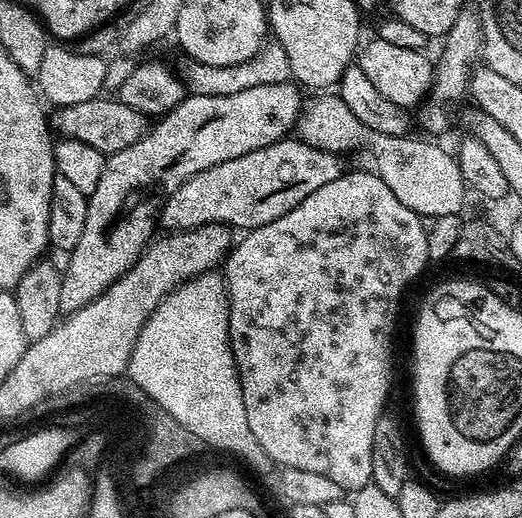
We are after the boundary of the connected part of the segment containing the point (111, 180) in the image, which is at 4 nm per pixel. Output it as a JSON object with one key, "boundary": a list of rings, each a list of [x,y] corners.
{"boundary":[[[286,81],[282,83],[268,83],[267,86],[252,87],[251,89],[239,91],[232,95],[200,95],[200,94],[188,95],[184,98],[184,100],[181,103],[179,103],[179,105],[177,105],[175,109],[171,109],[170,112],[165,114],[165,116],[163,116],[161,119],[155,120],[158,122],[156,122],[155,125],[153,122],[153,124],[151,124],[149,128],[147,128],[144,136],[142,136],[141,139],[138,140],[136,143],[132,143],[132,147],[124,147],[124,151],[116,151],[115,153],[109,154],[109,156],[107,156],[106,162],[104,163],[104,175],[100,175],[100,184],[96,186],[96,191],[92,191],[90,194],[88,194],[88,219],[84,219],[84,235],[80,235],[80,243],[76,243],[76,247],[74,248],[74,250],[71,251],[70,254],[68,254],[67,261],[70,261],[70,262],[68,262],[67,265],[64,265],[64,272],[62,275],[62,286],[60,287],[60,314],[67,315],[67,314],[74,313],[76,311],[80,311],[81,308],[84,308],[86,304],[92,303],[92,301],[97,299],[98,296],[100,296],[103,292],[105,292],[105,290],[109,288],[109,286],[113,284],[114,281],[124,276],[124,274],[127,271],[129,271],[130,268],[133,267],[137,258],[141,256],[143,250],[146,249],[148,245],[150,245],[152,238],[155,236],[154,225],[156,229],[156,222],[159,220],[160,210],[162,206],[165,205],[167,199],[171,197],[173,193],[175,193],[175,191],[177,191],[177,189],[179,189],[179,187],[181,187],[181,185],[184,182],[186,182],[188,179],[192,179],[192,175],[196,175],[197,173],[199,173],[200,171],[204,171],[208,167],[216,167],[216,163],[228,163],[228,159],[240,159],[240,155],[248,155],[248,151],[260,151],[260,147],[268,147],[272,143],[276,143],[277,141],[283,140],[283,138],[285,138],[287,134],[289,134],[286,132],[288,132],[289,129],[291,132],[291,130],[293,130],[295,126],[297,126],[298,117],[300,116],[300,114],[302,114],[304,96],[302,97],[301,92],[303,93],[303,90],[299,88],[297,84],[291,83],[290,81]]]}

